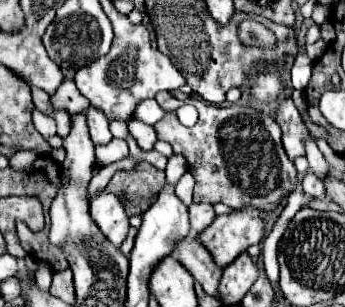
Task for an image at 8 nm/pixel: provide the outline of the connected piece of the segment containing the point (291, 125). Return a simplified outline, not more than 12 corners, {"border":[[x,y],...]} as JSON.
{"border":[[292,98],[276,110],[282,146],[290,160],[306,156],[304,126]]}

